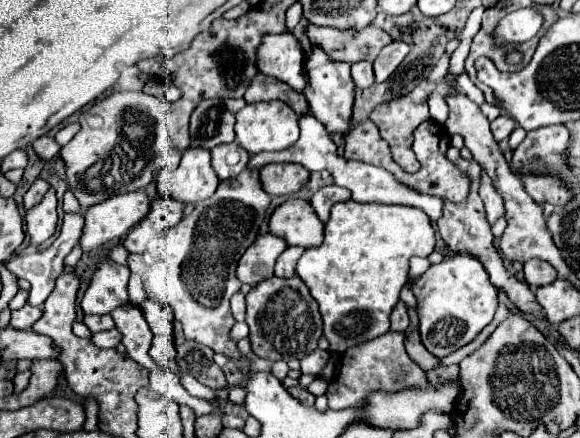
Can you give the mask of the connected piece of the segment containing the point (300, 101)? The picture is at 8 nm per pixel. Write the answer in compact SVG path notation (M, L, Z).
M258 73L254 77L254 81L250 83L250 89L246 89L244 99L248 103L256 103L256 101L268 101L268 99L280 99L288 105L292 105L292 109L298 115L308 113L308 103L304 99L302 93L296 93L294 89L290 89L286 83L274 79L274 77L266 77L262 73Z

